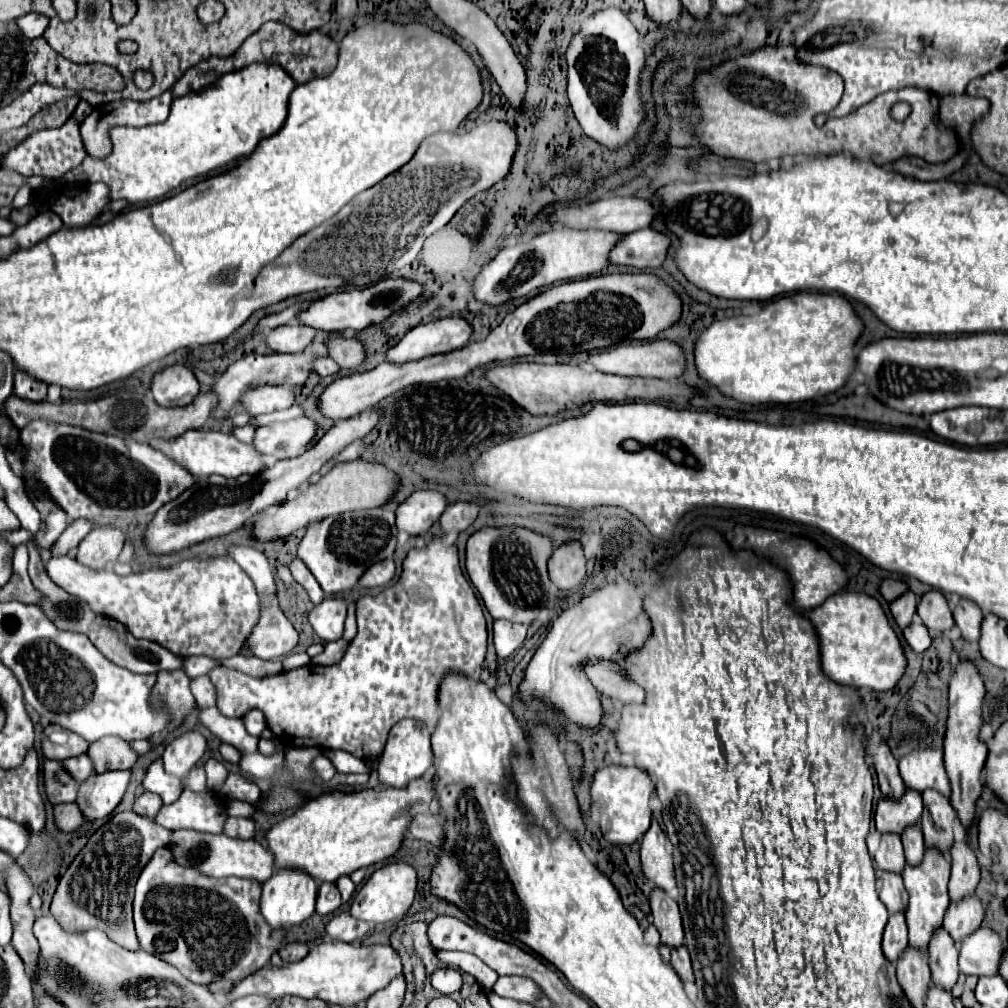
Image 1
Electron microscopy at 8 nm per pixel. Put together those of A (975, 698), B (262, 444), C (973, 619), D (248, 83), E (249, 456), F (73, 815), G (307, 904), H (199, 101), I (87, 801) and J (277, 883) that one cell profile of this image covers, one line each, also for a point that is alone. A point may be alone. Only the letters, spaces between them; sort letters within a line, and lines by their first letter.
A
B
C
D H
E
F
G J
I

